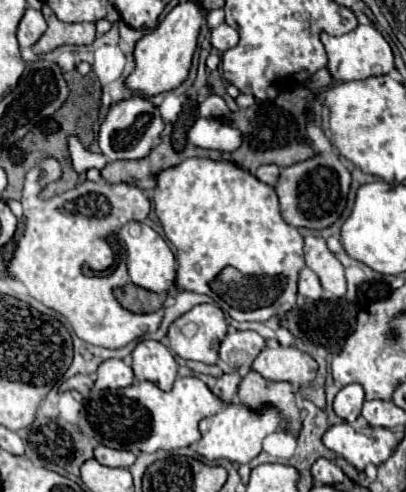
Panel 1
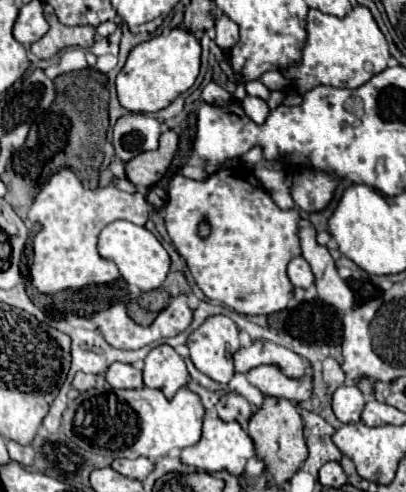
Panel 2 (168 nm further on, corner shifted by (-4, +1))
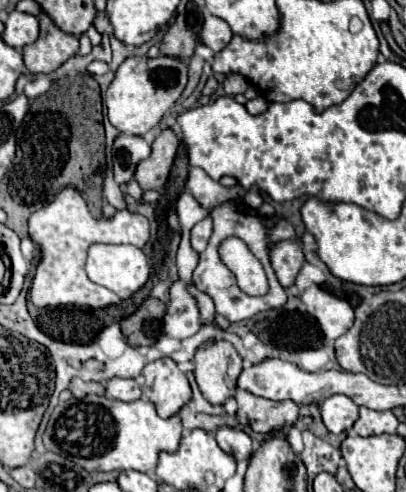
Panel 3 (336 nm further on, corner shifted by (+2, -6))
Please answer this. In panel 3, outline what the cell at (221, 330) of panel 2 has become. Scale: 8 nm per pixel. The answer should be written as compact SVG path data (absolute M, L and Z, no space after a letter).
M210 339L196 349L194 377L202 395L212 405L222 405L236 393L236 379L242 371L242 359L232 343Z

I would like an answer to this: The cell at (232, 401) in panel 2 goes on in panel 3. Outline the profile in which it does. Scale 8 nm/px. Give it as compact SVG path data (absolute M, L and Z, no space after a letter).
M222 425L216 431L216 441L224 451L232 453L236 461L248 461L248 455L252 455L252 439L242 429Z

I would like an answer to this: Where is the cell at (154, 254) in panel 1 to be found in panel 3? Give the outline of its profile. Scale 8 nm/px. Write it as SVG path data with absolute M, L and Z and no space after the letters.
M94 243L88 249L86 259L86 273L88 277L114 291L120 299L128 299L130 293L136 293L148 279L150 279L150 263L142 249L134 245L108 245L108 243Z

